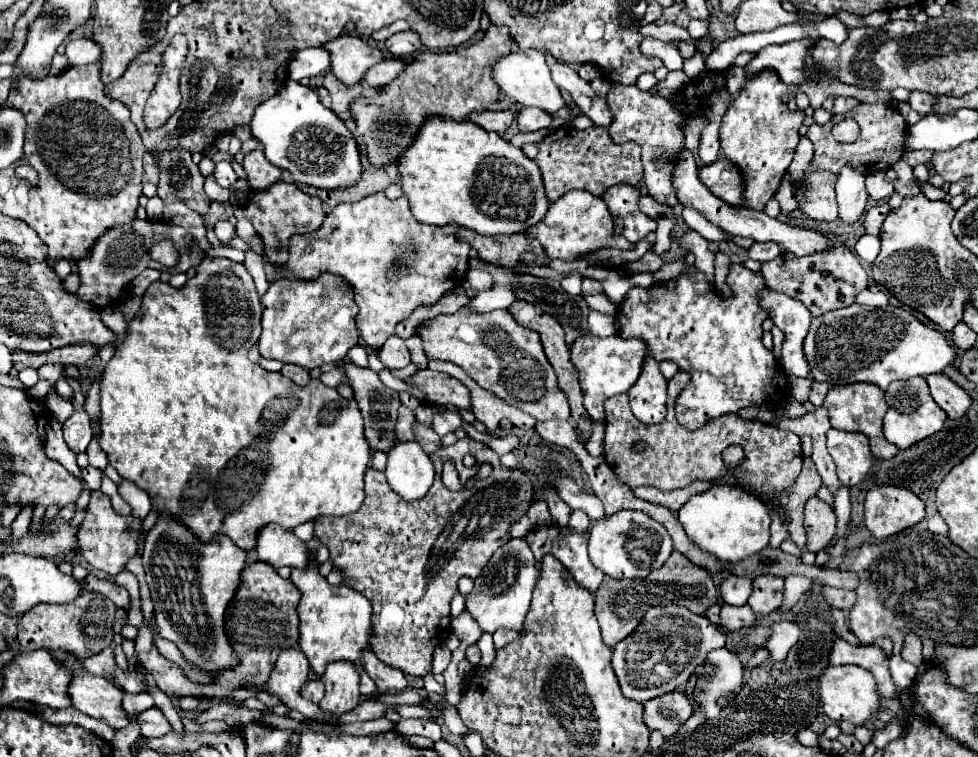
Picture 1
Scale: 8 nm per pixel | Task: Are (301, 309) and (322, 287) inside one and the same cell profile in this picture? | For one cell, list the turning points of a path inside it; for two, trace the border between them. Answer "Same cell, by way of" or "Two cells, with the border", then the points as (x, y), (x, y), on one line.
Same cell, by way of (301, 300)

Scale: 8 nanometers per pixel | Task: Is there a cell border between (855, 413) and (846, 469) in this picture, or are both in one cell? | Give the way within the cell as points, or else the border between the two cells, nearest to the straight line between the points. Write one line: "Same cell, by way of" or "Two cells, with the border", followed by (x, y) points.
Two cells, with the border (832, 427), (843, 432), (860, 432), (861, 434), (864, 434), (869, 439), (869, 446), (871, 449), (871, 454), (874, 456), (874, 459)

